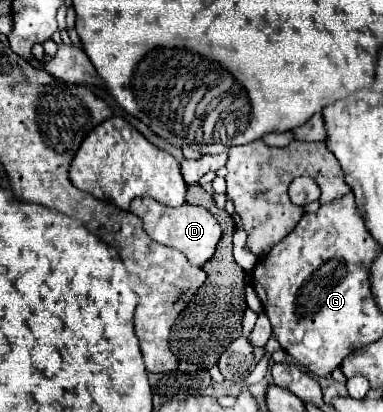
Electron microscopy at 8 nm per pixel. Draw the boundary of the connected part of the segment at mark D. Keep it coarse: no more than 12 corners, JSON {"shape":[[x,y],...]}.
{"shape":[[137,197],[129,211],[149,237],[201,267],[221,225],[205,207]]}

